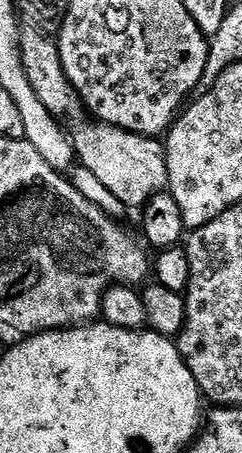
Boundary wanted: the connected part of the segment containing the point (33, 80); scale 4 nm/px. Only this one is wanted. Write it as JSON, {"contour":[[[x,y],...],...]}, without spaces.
{"contour":[[[26,27],[18,34],[18,50],[20,59],[24,63],[24,75],[28,75],[28,83],[32,85],[32,91],[40,95],[40,103],[48,107],[48,111],[53,117],[78,121],[74,126],[69,126],[68,136],[74,142],[74,156],[80,165],[92,171],[97,179],[100,179],[104,186],[120,199],[120,203],[134,211],[141,210],[142,206],[150,202],[156,194],[163,192],[169,186],[170,176],[166,166],[166,146],[158,137],[145,137],[143,133],[129,133],[126,129],[121,129],[115,125],[103,125],[97,119],[87,119],[88,113],[84,108],[78,93],[72,87],[68,75],[64,75],[64,65],[60,63],[60,51],[58,42],[53,36],[47,35],[37,27]]]}

